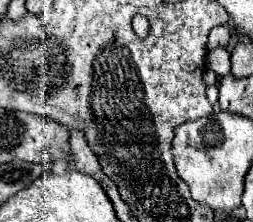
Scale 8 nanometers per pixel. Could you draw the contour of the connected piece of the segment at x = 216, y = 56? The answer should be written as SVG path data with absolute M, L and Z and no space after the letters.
M224 48L212 50L206 56L206 66L210 70L214 70L218 76L226 76L226 74L230 74L230 54Z

